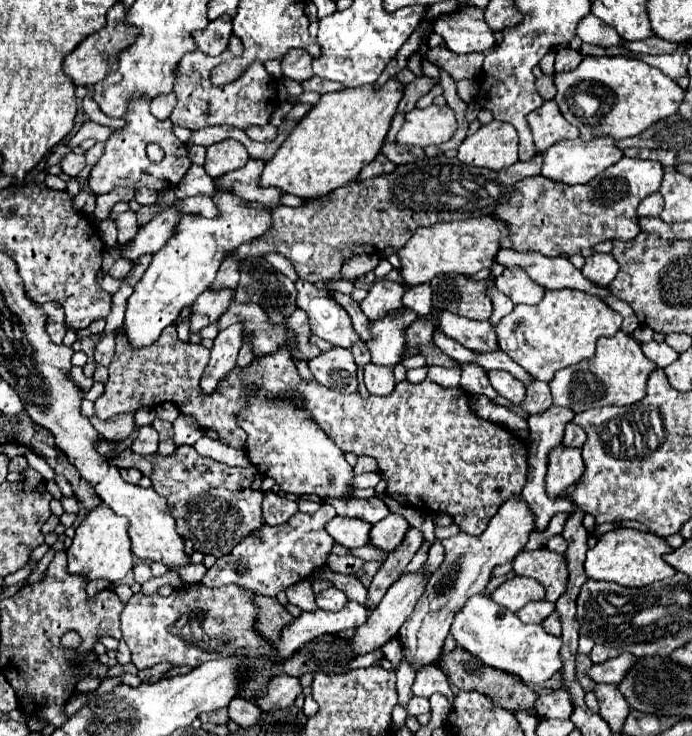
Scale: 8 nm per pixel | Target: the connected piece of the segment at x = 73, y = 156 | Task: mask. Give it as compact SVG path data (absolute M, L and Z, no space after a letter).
M71 151L71 153L67 153L65 159L61 161L63 173L67 173L67 175L73 177L73 179L83 171L83 167L85 167L85 157L83 157L81 151Z

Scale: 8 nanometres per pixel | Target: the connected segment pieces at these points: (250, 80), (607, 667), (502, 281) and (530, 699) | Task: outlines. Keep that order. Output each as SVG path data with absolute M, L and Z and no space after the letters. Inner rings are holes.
M195 49L179 61L177 73L175 73L175 85L173 85L173 91L177 95L177 105L171 113L171 119L175 125L187 127L191 131L199 131L203 127L213 127L223 123L239 129L269 123L269 117L277 107L277 85L275 85L275 79L265 71L261 63L249 65L243 71L243 75L237 77L233 83L225 83L217 87L211 83L209 75L213 67L229 61L229 55L231 55L229 49L219 57L209 57L203 51Z
M621 653L615 659L605 661L603 665L593 665L587 675L595 681L595 683L621 683L621 679L625 677L625 671L629 671L639 659L635 655L629 653Z
M505 267L495 283L497 283L497 289L505 293L515 305L517 303L535 305L541 301L545 293L545 289L537 285L523 267Z
M455 647L453 653L449 653L447 657L441 657L439 659L439 667L443 671L449 673L451 677L451 683L457 687L457 689L479 689L479 691L485 691L487 695L491 695L491 699L497 699L497 703L501 703L501 707L509 709L509 711L515 711L515 709L529 709L535 713L535 699L537 699L537 693L531 691L529 687L525 687L521 681L513 681L509 675L497 671L497 669L491 669L491 667L481 667L473 655L469 655L463 647Z

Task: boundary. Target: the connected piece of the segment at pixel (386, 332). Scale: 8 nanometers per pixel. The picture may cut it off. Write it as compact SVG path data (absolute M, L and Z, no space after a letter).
M405 309L401 317L383 317L369 323L371 339L367 341L367 347L371 351L371 363L393 369L403 361L405 345L401 343L401 327L413 323L413 319L417 319L417 313Z

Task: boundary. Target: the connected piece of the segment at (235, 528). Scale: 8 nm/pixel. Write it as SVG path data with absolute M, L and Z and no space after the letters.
M179 445L173 455L137 455L127 447L121 455L109 459L117 467L137 467L153 481L153 489L167 499L167 507L183 539L195 541L195 549L215 557L227 555L245 535L263 525L261 491L251 489L255 467L229 467L209 457L201 457L191 445Z

